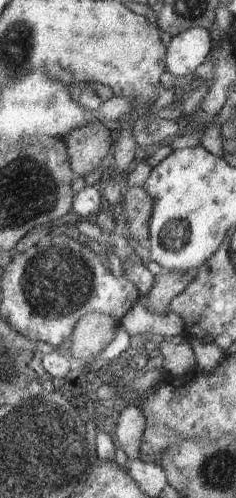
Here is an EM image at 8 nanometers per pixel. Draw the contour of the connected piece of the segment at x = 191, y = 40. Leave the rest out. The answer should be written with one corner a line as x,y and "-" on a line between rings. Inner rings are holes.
194,27
172,37
166,47
166,71
175,77
187,77
205,62
211,51
209,30

